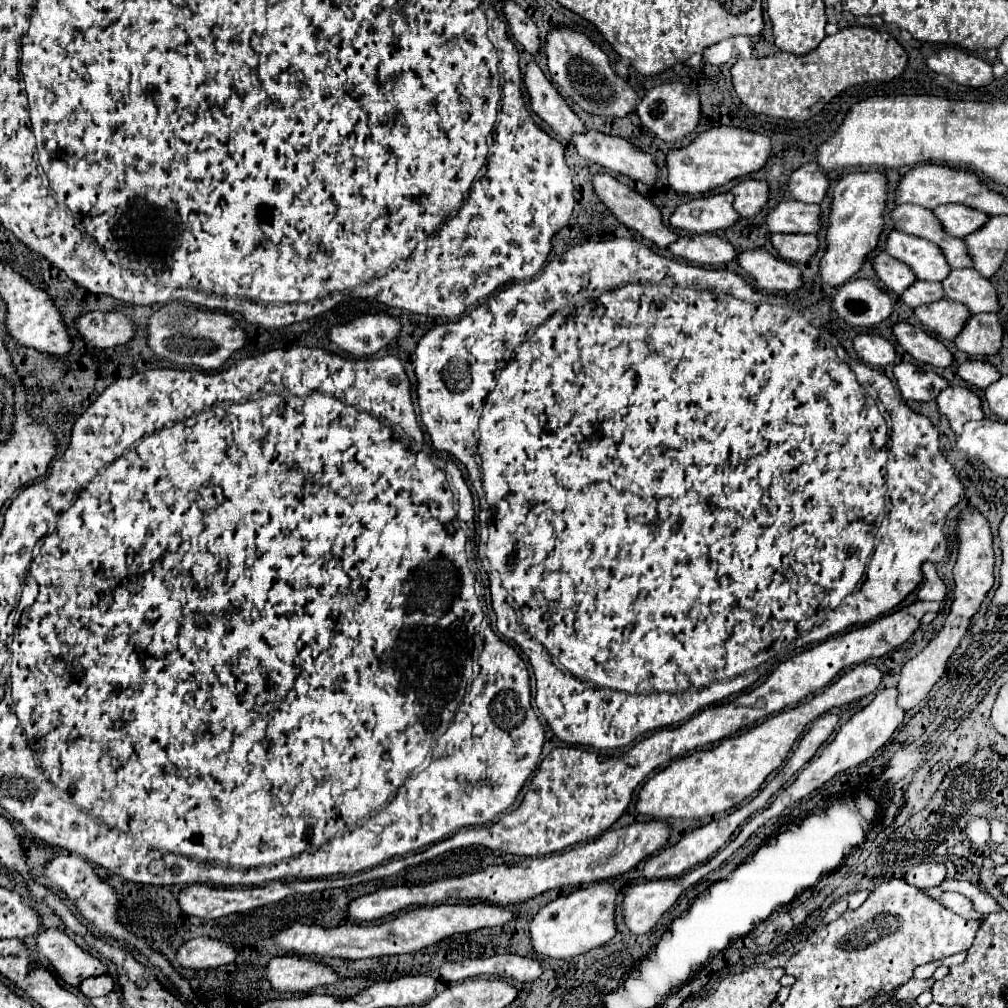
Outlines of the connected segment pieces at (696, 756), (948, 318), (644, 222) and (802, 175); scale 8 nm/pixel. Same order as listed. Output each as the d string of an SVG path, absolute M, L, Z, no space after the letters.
M855 665L811 701L805 701L793 709L785 709L741 735L727 737L713 749L695 751L675 759L641 787L639 799L635 803L637 813L653 819L703 819L733 809L751 797L763 785L767 775L783 763L807 723L815 721L833 707L847 705L873 693L879 683L881 671L875 665Z
M939 299L927 305L921 305L915 309L917 321L935 335L941 335L941 339L953 341L957 331L961 331L965 319L971 313L967 311L965 305L949 301L949 299Z
M597 173L597 175L593 175L591 183L593 183L595 195L599 197L599 201L601 201L623 225L627 225L627 227L639 231L645 239L653 241L653 243L655 243L657 247L661 247L661 249L665 249L669 243L673 243L673 241L677 239L677 235L663 223L659 209L657 209L649 199L645 199L643 195L639 195L637 191L633 191L633 189L629 189L627 185L619 183L619 181L617 181L615 177L611 177L609 173Z
M807 163L789 175L787 187L791 197L797 201L821 203L829 187L829 181L823 171L817 171L817 163Z

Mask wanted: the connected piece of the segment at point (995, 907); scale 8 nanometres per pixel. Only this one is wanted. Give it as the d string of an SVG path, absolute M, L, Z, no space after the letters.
M945 879L941 885L939 885L941 891L955 891L955 893L961 893L965 895L971 903L973 903L973 909L977 913L981 913L983 917L987 917L989 913L999 913L1003 911L1003 907L983 889L979 889L977 885L969 883L969 881L959 881L959 879Z

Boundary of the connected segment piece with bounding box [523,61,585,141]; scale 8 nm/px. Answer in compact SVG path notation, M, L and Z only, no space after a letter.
M535 61L527 63L523 81L529 93L533 113L537 113L555 133L559 133L565 141L571 141L573 133L585 131L581 119L569 109L565 99L559 95L559 91L545 77Z

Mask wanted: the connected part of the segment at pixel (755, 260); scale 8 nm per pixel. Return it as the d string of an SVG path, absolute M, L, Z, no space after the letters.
M743 251L739 253L737 263L755 279L761 291L793 291L801 287L801 271L767 251Z

